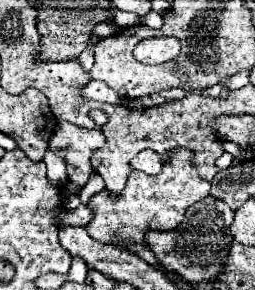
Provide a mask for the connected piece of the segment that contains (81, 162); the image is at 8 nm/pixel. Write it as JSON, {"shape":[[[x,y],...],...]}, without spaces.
{"shape":[[[66,120],[58,122],[58,128],[50,138],[50,150],[58,148],[68,150],[68,154],[64,156],[68,164],[68,178],[80,186],[84,186],[88,182],[88,176],[92,174],[92,164],[90,164],[92,154],[104,144],[106,138],[98,128],[86,130]]]}

